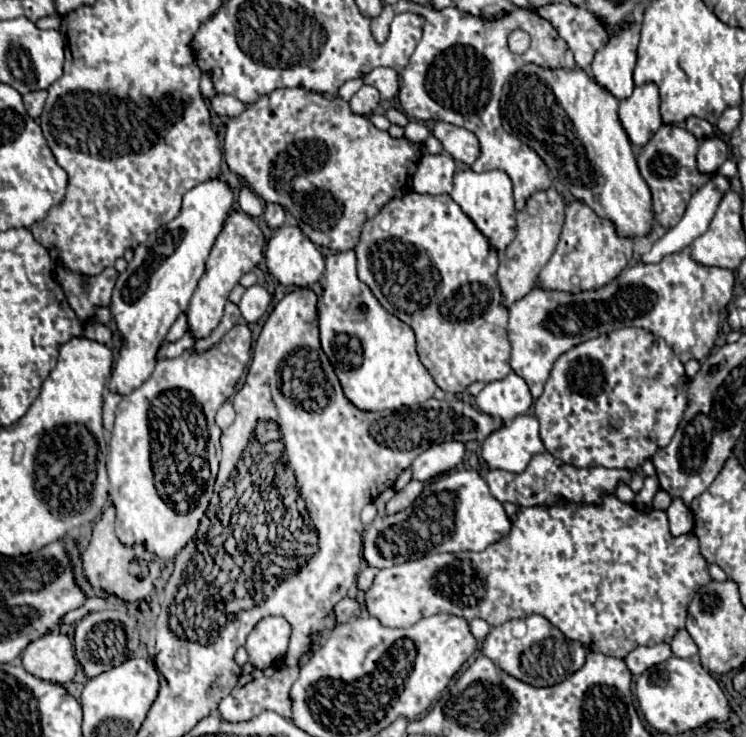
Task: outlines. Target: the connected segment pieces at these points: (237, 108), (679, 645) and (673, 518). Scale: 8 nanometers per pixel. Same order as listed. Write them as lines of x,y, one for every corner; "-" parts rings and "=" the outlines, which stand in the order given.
216,95
214,99
210,99
210,105
212,105
216,115
230,117
230,119
238,117
246,109
246,105
242,101
238,101
236,97
232,97
232,95
=
680,629
680,631
674,635
670,647
672,647
672,653
674,653
676,657
694,657
694,655
698,653
696,643
692,641
692,637
690,637
690,633
688,633
686,629
=
676,497
670,503
666,513
668,513
668,519
670,519
670,531
674,535
684,535
684,533
690,533
694,529
692,511
684,505
684,501
680,501
680,497

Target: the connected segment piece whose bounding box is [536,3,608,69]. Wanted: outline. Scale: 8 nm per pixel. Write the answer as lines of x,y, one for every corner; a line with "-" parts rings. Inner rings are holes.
552,3
536,11
556,27
560,37
572,49
576,65
582,69
590,67
594,53
608,41
608,29
604,29
604,25
596,21
596,15
584,5

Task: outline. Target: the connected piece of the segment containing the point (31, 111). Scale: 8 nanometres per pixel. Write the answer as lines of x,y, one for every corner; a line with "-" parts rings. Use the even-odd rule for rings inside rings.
32,91
32,93
26,93
26,95
24,95
24,105
26,105
28,115
34,117
34,119
38,119
40,113
42,113
44,101
46,101
46,91

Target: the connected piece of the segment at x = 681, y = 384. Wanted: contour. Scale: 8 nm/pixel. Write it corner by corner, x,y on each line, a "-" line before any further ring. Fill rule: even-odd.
620,329
608,335
600,335
572,347
554,363
548,383
544,385
544,393
534,403
536,419
540,421
540,439
548,453
574,467
602,465
608,469
636,471
642,467
644,459
656,453
656,449
670,443
688,403
686,389
688,377
684,375
684,365
664,339
654,337
644,329
-
660,373
664,373
664,377
656,385
652,377

